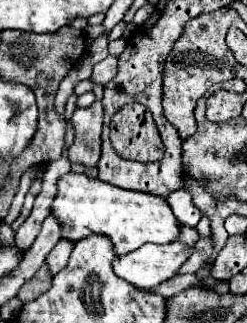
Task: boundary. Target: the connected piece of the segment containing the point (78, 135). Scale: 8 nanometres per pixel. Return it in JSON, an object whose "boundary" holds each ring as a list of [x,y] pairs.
{"boundary":[[[97,99],[87,109],[77,109],[71,117],[75,129],[75,141],[69,147],[69,161],[83,165],[97,165],[101,155],[101,125],[103,103]]]}

